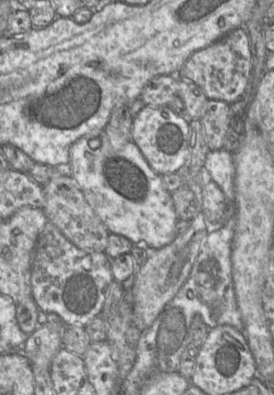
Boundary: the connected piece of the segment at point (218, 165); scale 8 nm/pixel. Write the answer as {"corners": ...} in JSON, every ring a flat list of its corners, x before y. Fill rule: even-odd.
{"corners":[[210,150,206,155,205,174,223,191,229,203,235,203,235,164,233,153,226,150]]}

